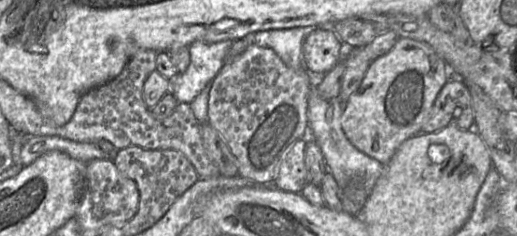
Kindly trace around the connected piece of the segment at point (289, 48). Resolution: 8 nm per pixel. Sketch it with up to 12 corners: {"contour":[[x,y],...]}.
{"contour":[[311,26],[266,30],[252,45],[271,48],[302,71],[302,46]]}

